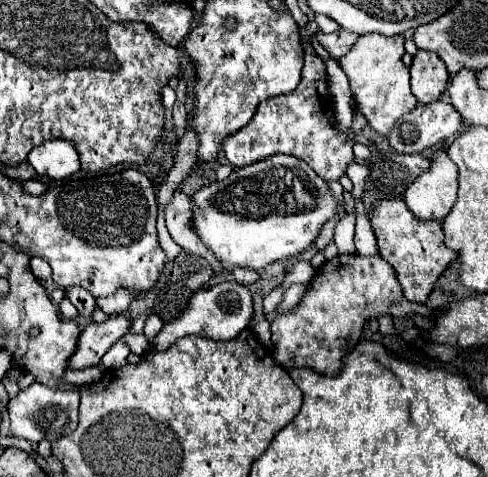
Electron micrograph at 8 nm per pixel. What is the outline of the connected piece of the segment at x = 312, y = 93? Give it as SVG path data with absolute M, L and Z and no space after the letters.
M305 46L305 66L299 88L293 90L291 94L261 102L251 122L223 140L225 158L235 168L241 168L257 160L263 160L271 154L283 152L305 160L323 180L339 180L345 174L347 164L353 162L353 134L363 130L367 122L359 112L355 112L351 132L343 134L337 128L333 104L327 90L329 88L327 88L325 64L311 46Z

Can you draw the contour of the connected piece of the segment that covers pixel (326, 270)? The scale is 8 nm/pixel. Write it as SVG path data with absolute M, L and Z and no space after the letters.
M339 254L317 268L305 296L293 310L275 316L271 322L271 356L285 370L311 368L319 374L337 376L343 368L343 358L357 346L367 320L379 316L411 318L415 314L433 318L437 312L407 300L393 266L379 254Z

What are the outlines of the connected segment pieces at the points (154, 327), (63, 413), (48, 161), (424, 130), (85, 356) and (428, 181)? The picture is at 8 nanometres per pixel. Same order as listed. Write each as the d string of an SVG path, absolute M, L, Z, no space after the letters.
M151 314L149 318L147 318L147 322L145 322L145 336L147 336L147 340L149 342L153 342L155 340L155 336L157 336L157 332L161 332L161 328L163 328L163 322L161 322L161 318L157 316L157 314Z
M33 382L27 390L21 390L17 398L9 400L7 410L11 418L11 434L17 438L25 438L29 442L41 442L41 440L55 442L61 436L71 434L79 422L79 416L77 416L79 398L81 398L81 386L61 390L61 388L49 388L45 384Z
M47 140L29 152L29 164L39 176L63 180L79 170L79 154L67 140Z
M437 100L437 102L431 102L431 104L419 104L413 112L401 116L397 120L397 124L393 126L393 132L389 136L389 144L399 154L421 154L421 152L437 146L445 138L457 136L461 130L463 130L461 114L453 108L451 102Z
M113 314L107 322L95 324L91 322L79 336L77 350L67 362L69 370L83 370L91 366L99 366L107 348L111 348L129 328L129 314Z
M433 148L431 166L405 192L409 210L419 220L441 220L457 200L457 166L449 162L447 150Z

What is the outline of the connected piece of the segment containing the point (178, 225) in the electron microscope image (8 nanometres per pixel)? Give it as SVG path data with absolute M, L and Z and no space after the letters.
M175 190L171 200L163 206L163 214L165 214L165 224L167 224L171 238L179 246L203 256L213 266L215 272L221 272L221 262L197 240L197 236L191 228L191 198L187 194Z

